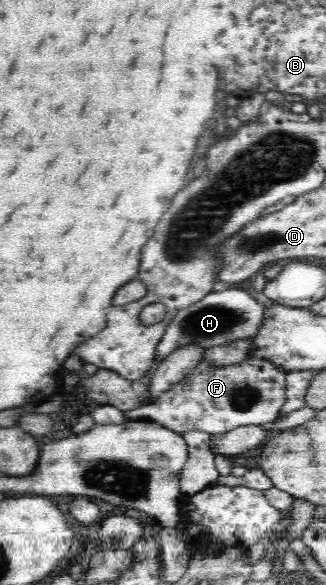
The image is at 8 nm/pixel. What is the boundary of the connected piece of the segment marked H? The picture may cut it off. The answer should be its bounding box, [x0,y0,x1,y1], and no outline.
[157,286,265,364]

